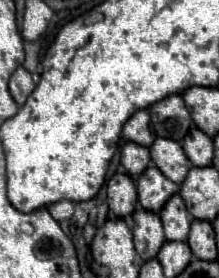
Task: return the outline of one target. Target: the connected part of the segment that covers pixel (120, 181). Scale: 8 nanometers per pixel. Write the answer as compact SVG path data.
M114 174L108 182L106 196L116 218L126 218L136 210L136 184L128 174Z

